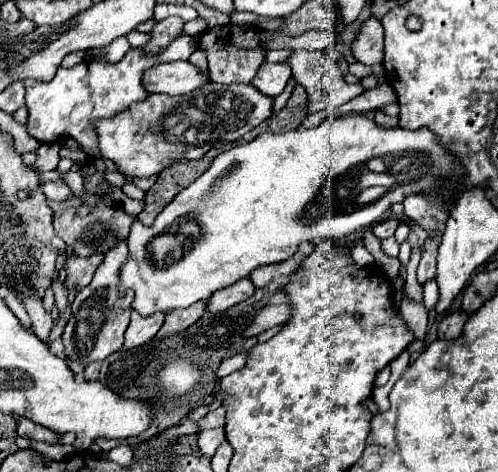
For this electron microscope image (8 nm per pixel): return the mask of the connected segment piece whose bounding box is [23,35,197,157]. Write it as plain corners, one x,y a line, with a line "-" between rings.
181,35
177,41
173,41
173,45
169,45
169,49
165,49
165,53
159,53
155,57
141,53
141,49
131,49
117,65
109,65
97,59
85,59
71,69
59,67
55,79
49,83
23,81
27,89
25,105
29,109
27,133
43,143
55,143
69,135
71,139
81,141
81,145
85,145
85,149
89,149
89,153
97,157
97,133
93,133
91,121
113,117
113,113
127,109
131,103
143,101
149,93
145,93
141,85
141,73
153,63
187,61
195,49
195,37

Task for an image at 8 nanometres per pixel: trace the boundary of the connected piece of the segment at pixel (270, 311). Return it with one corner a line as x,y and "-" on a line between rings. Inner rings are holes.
281,303
281,305
265,305
253,319
253,323
243,331
243,337
255,337
275,325
283,325
289,319
289,305

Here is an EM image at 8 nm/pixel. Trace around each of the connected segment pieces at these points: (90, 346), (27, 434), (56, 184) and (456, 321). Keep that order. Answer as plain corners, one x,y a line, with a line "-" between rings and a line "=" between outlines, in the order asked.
121,241
121,245
109,249
93,281
75,295
75,301
71,303
71,319
67,321
61,335
65,359
87,365
91,361
103,361
111,353
123,349
123,333
125,325
129,325
129,313
117,313
117,269
121,267
121,261
125,261
125,253
127,241
=
17,419
17,421
19,421
19,425
17,425
19,437
25,437
29,441
43,441
47,445
57,445
61,439
61,433
45,429
45,427
41,427
29,419
=
63,179
43,183
41,189
43,189
45,197
49,197
49,199
57,199
57,201
65,201
65,199
71,195
71,189
67,187
67,183
65,183
=
463,311
449,313
449,315
439,323
439,339
457,339
457,337
461,337
463,325
467,323
469,317
471,317
471,313
463,313

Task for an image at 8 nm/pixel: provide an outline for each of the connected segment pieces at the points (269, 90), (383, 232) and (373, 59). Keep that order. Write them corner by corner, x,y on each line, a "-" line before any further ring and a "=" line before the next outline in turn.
263,63
251,81
263,95
277,97
291,79
291,67
287,63
=
385,217
385,219
381,219
381,221
377,221
377,223
373,225
373,233
375,233
379,239
387,239
387,237
391,237
391,235
395,233
395,229
397,229
399,223
401,223
399,217
=
369,17
361,25
355,41
351,43
351,53
363,65
381,63
381,57
383,57
383,33
381,33
381,23
375,17

